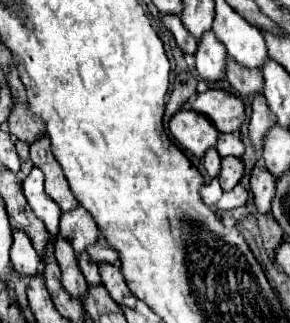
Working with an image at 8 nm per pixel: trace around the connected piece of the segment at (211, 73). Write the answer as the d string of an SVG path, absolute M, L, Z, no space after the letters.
M208 30L202 34L202 38L198 40L198 50L194 54L196 60L196 72L204 78L204 80L220 80L226 68L226 48L224 44Z

